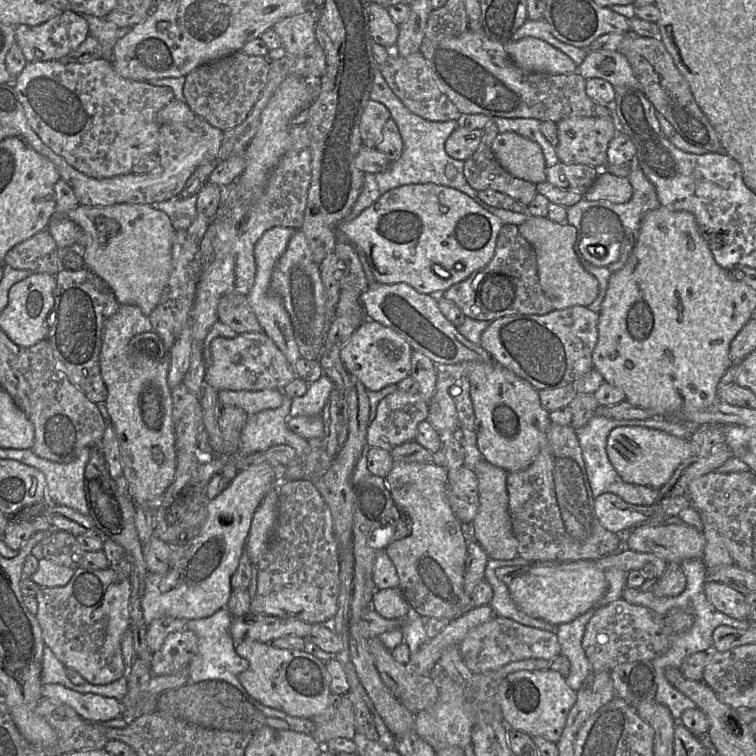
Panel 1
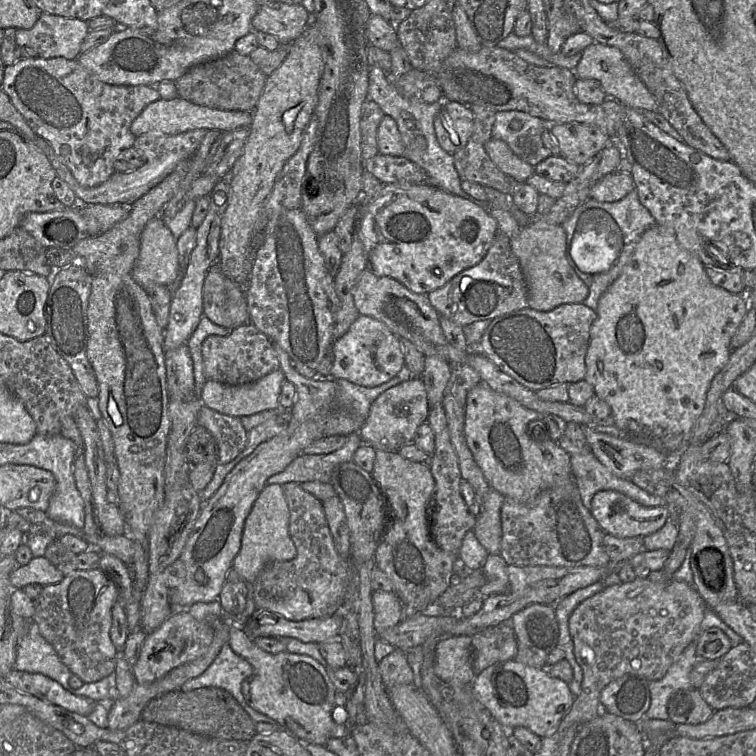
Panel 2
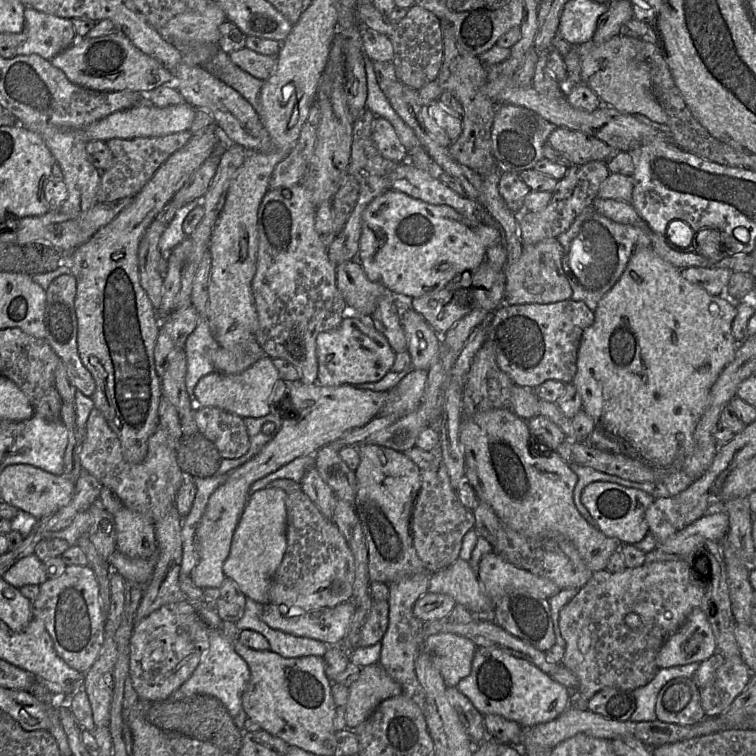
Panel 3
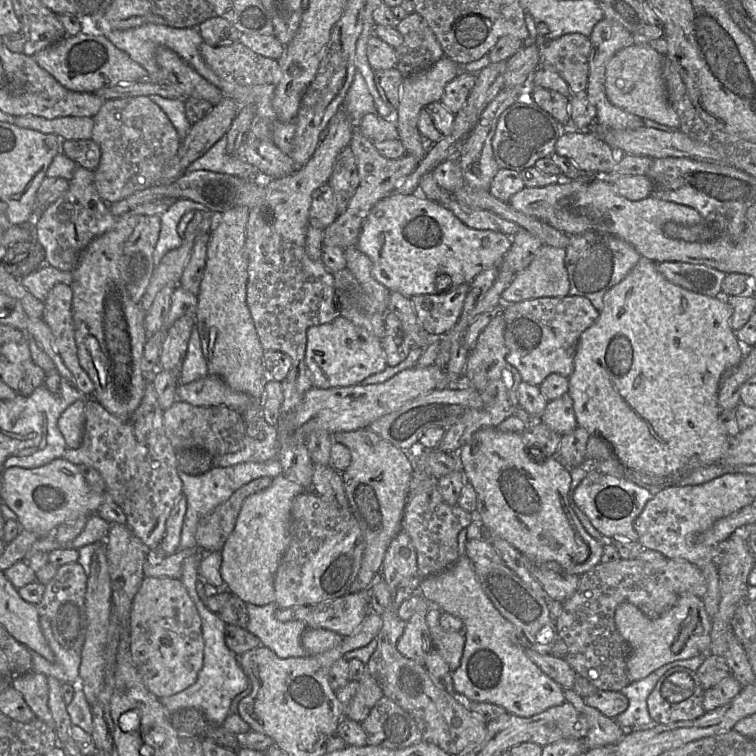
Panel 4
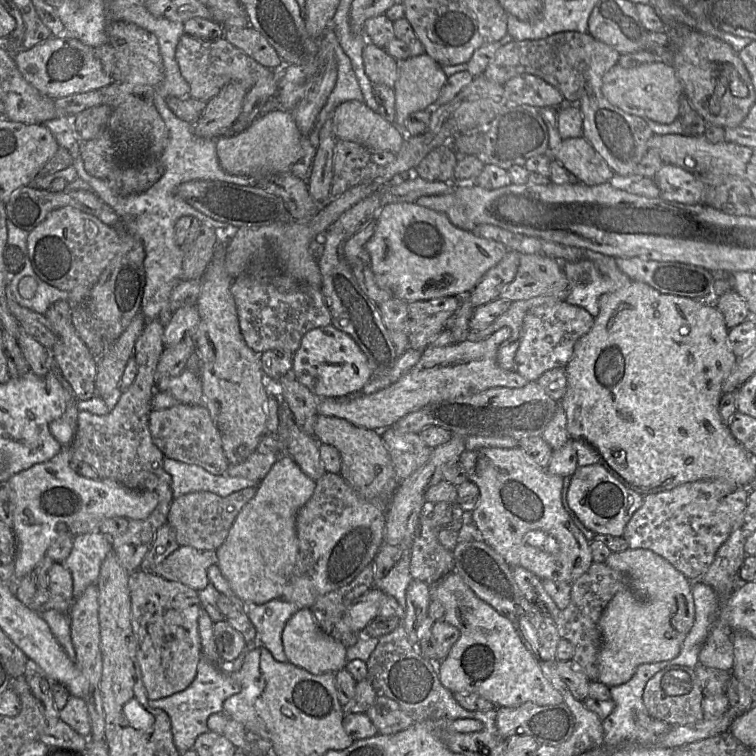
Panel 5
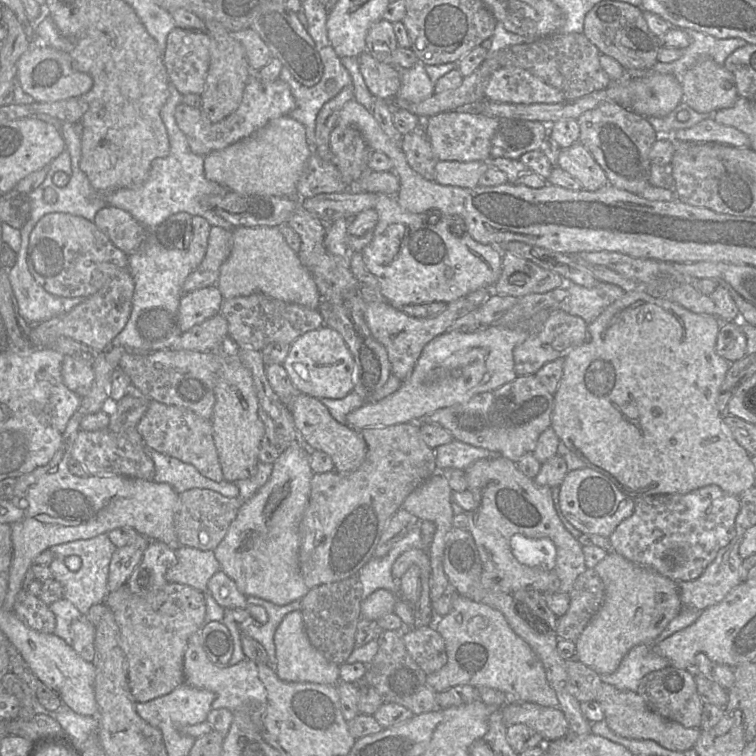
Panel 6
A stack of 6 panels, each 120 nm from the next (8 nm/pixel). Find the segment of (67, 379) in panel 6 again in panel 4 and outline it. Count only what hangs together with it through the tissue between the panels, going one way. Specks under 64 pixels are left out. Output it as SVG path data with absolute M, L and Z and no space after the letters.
M54 285L44 301L43 320L51 330L56 351L72 374L71 383L84 395L91 396L95 390L94 383L81 367L77 355L72 298L71 285Z

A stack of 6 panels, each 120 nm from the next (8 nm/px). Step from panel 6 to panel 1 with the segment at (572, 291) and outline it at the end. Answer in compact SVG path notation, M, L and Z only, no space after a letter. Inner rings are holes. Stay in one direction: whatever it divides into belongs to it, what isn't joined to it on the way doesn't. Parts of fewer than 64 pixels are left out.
M635 157L629 165L630 173L627 178L632 186L632 196L628 202L616 204L606 200L588 201L582 198L567 209L566 223L574 226L577 230L576 253L580 259L580 263L588 273L597 278L599 283L597 298L587 306L589 310L597 314L600 312L600 306L604 300L610 276L624 266L636 244L642 217L648 211L654 210L660 206L654 185L646 178ZM588 246L595 247L592 250L595 252L593 256L587 251L586 247Z

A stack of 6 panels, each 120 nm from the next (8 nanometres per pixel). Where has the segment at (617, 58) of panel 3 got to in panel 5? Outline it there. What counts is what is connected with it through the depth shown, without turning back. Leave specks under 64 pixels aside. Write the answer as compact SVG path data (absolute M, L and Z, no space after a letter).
M656 62L624 68L617 63L603 76L602 93L612 105L628 114L660 124L670 124L678 118L683 88L671 65Z

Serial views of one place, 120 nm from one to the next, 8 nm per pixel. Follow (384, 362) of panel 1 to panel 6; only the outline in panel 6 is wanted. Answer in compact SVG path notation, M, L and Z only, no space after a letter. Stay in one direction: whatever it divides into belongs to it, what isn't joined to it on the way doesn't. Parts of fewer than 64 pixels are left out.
M322 326L298 337L289 348L282 366L295 387L304 395L317 399L341 399L353 391L356 364L342 336L334 329Z

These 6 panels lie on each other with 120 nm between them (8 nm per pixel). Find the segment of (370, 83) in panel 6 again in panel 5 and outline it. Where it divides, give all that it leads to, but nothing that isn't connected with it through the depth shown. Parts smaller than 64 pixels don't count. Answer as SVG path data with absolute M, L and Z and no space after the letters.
M367 43L362 53L364 68L373 84L394 88L398 77L398 61L384 48Z

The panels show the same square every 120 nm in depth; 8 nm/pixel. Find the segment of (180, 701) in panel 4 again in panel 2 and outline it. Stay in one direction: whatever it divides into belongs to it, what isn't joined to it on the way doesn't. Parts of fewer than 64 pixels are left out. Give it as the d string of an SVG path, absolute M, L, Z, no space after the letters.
M225 643L214 661L198 677L189 679L179 689L187 692L197 688L219 688L230 692L246 713L258 722L276 724L276 722L249 706L242 694L241 686L244 679L252 675L252 665L236 654L229 643Z

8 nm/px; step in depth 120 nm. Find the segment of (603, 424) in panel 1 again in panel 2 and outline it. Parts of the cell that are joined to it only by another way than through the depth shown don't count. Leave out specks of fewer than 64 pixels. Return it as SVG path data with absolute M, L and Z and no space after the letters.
M592 450L570 457L572 474L575 477L584 506L591 511L593 496L601 490L618 491L643 506L665 506L665 499L654 495L613 474L603 465Z

